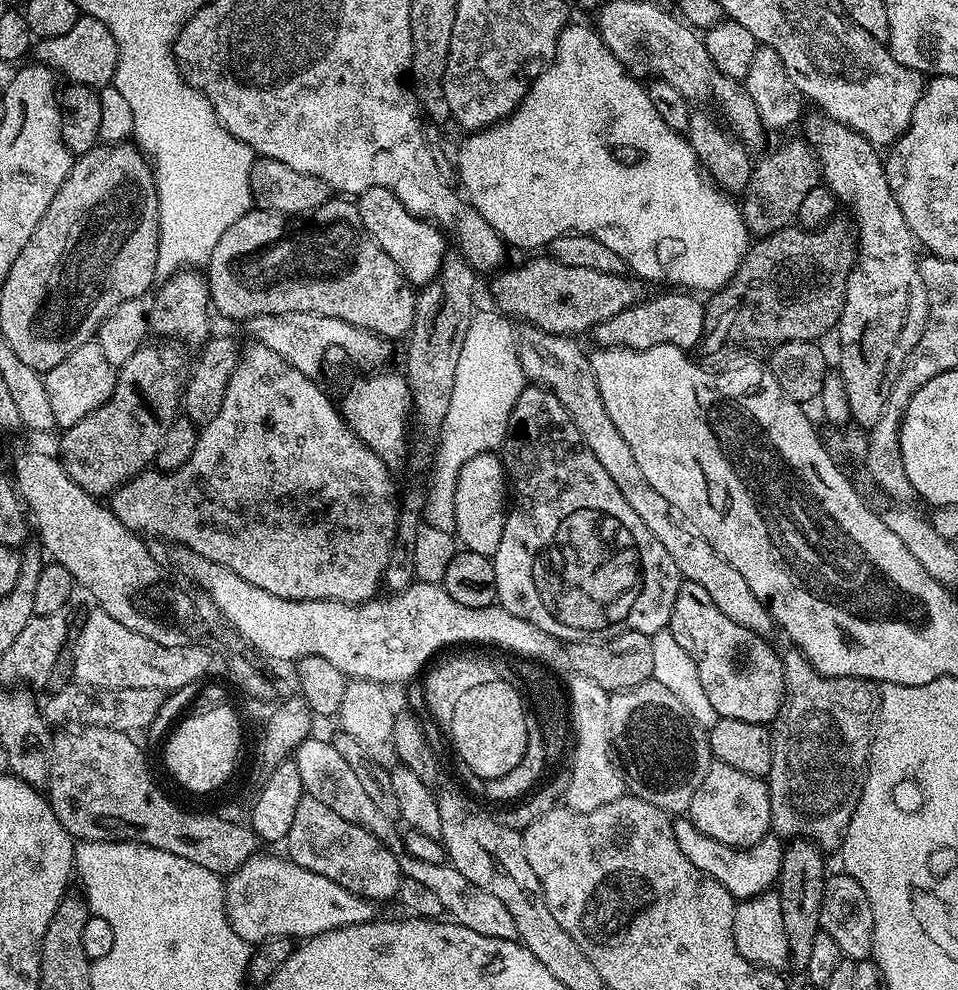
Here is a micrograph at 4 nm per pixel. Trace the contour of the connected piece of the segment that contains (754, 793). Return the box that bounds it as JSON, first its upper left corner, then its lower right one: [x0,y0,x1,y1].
[686,763,772,848]

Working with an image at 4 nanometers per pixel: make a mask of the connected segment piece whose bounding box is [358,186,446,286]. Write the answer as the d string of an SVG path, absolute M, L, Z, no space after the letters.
M382 186L359 193L358 207L366 230L370 230L374 242L378 242L378 246L382 246L382 250L394 258L398 270L402 270L409 284L423 286L436 277L446 255L446 236L437 225L410 214L410 210L406 210L402 202L398 202L398 198L394 198L394 194Z

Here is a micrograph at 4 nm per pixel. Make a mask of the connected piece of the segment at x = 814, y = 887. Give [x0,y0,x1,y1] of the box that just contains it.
[778,838,826,970]

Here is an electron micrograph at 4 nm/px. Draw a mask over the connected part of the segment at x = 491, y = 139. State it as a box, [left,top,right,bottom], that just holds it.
[458,27,750,294]

